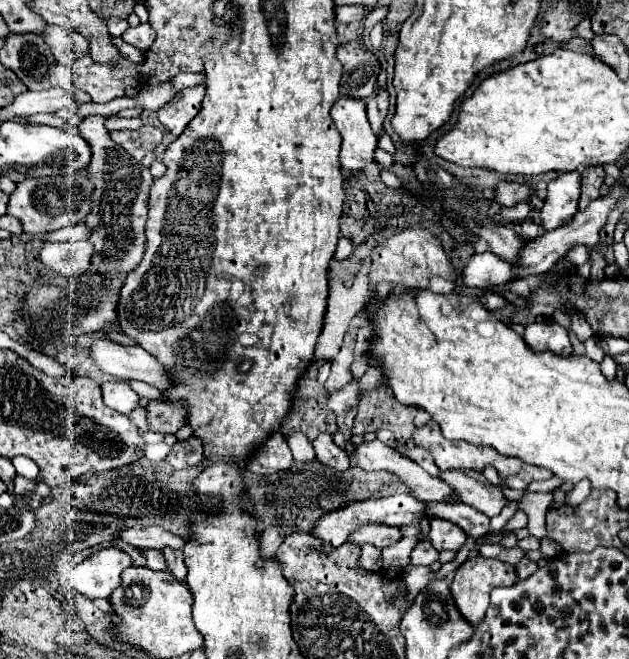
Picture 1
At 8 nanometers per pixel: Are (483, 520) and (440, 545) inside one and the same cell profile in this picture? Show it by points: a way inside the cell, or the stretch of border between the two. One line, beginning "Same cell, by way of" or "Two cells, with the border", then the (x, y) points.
Two cells, with the border (431, 519), (441, 518), (455, 523), (455, 525), (463, 529), (470, 540)

